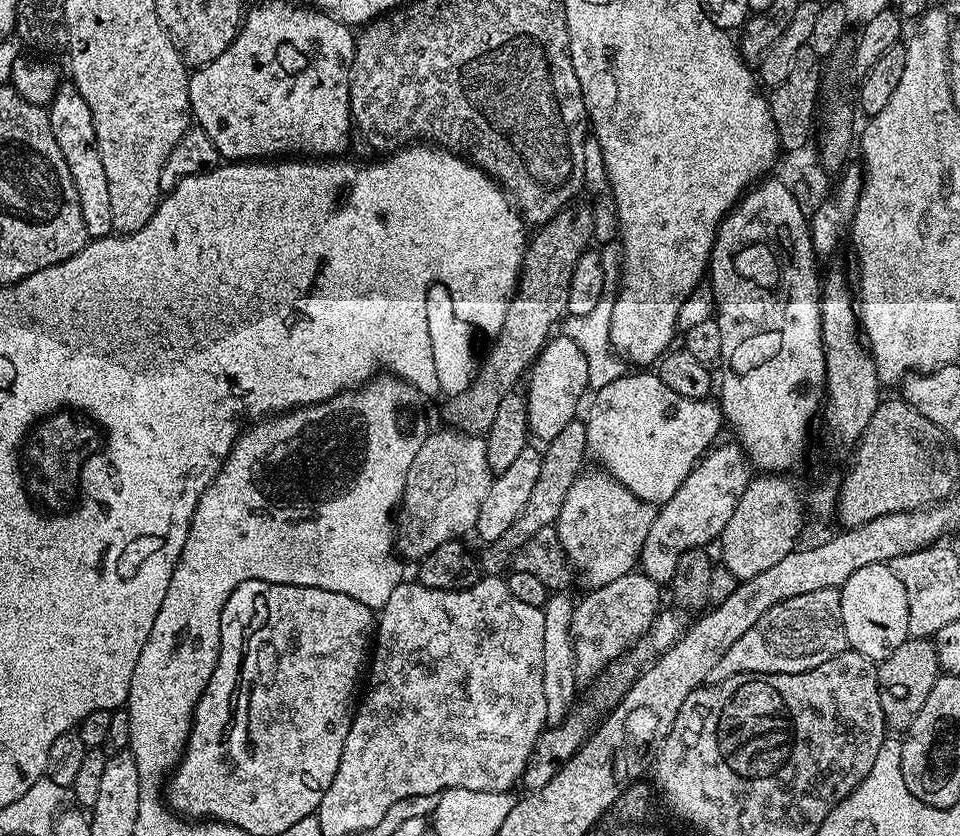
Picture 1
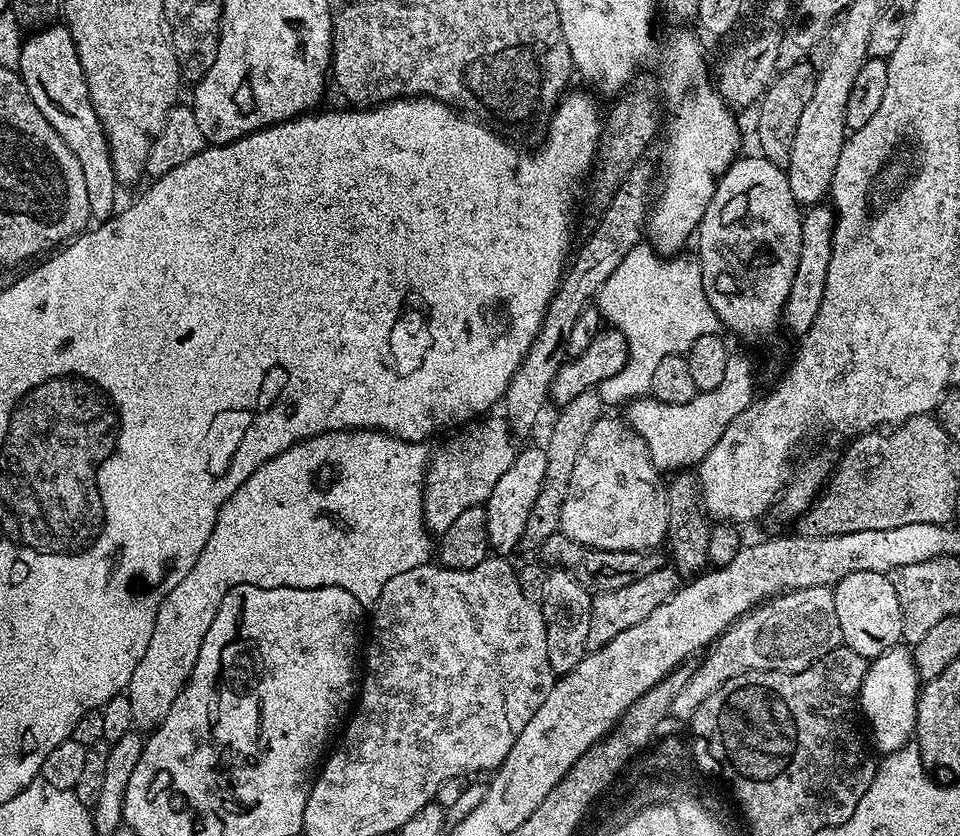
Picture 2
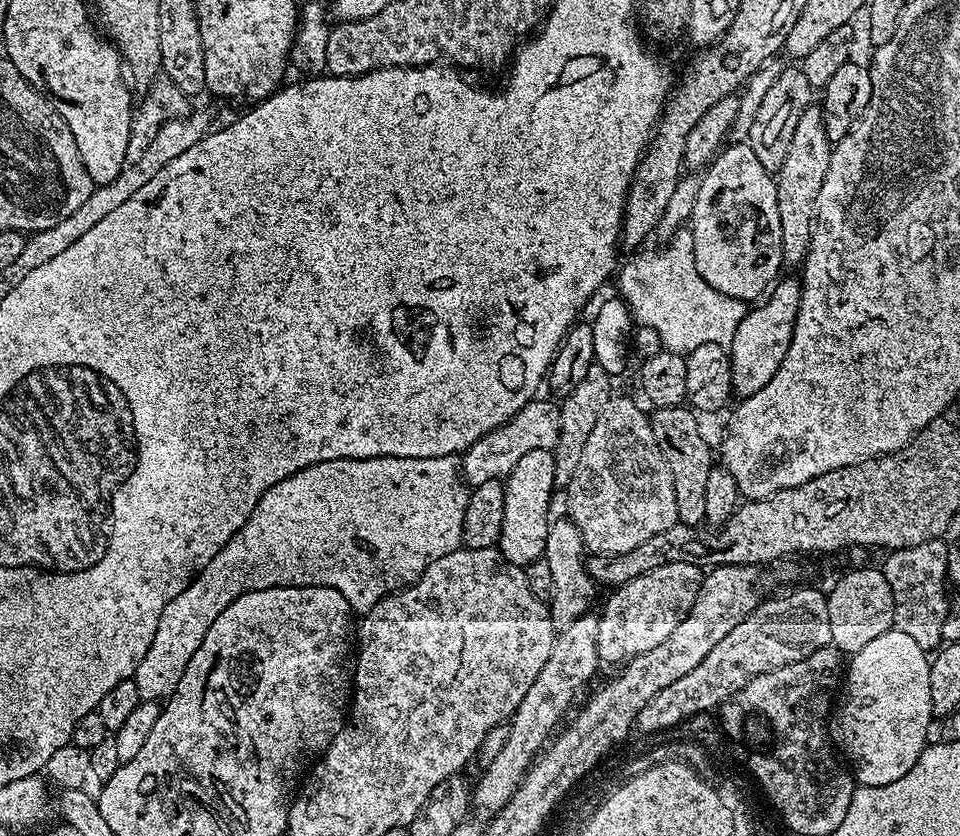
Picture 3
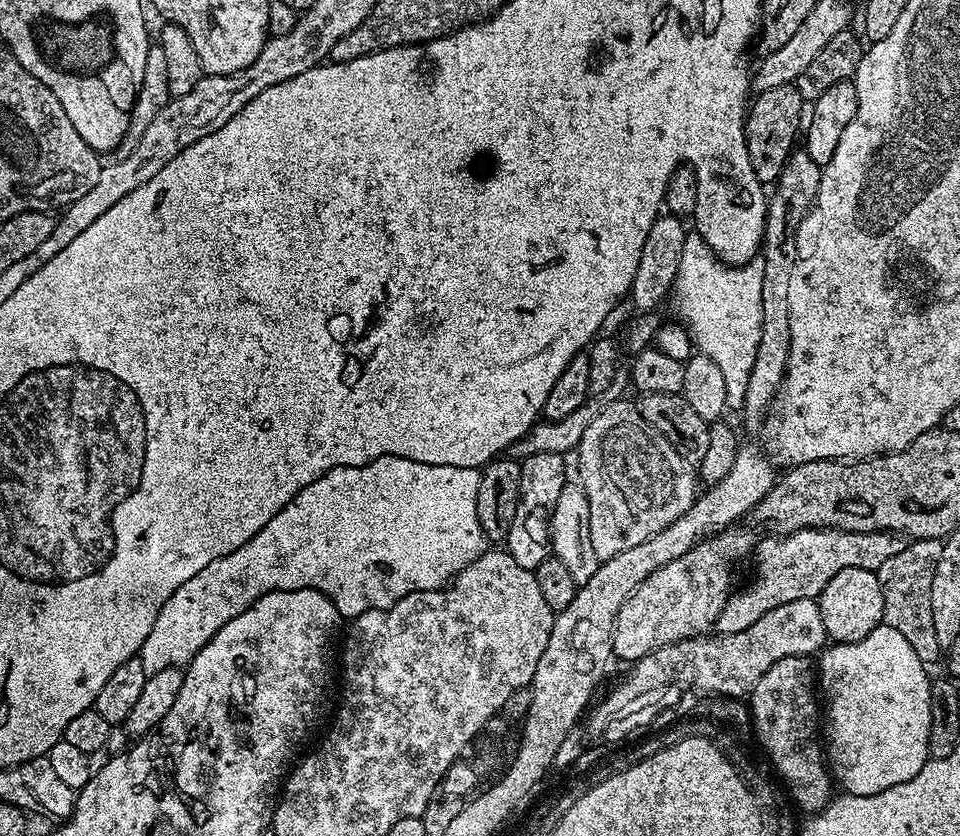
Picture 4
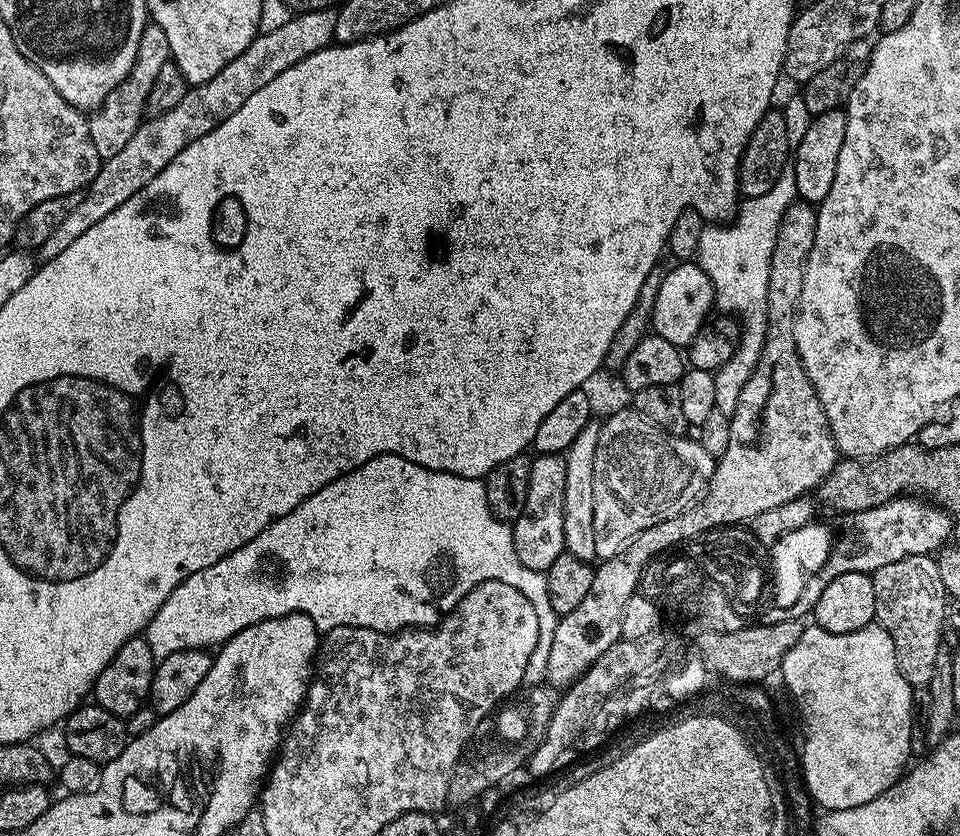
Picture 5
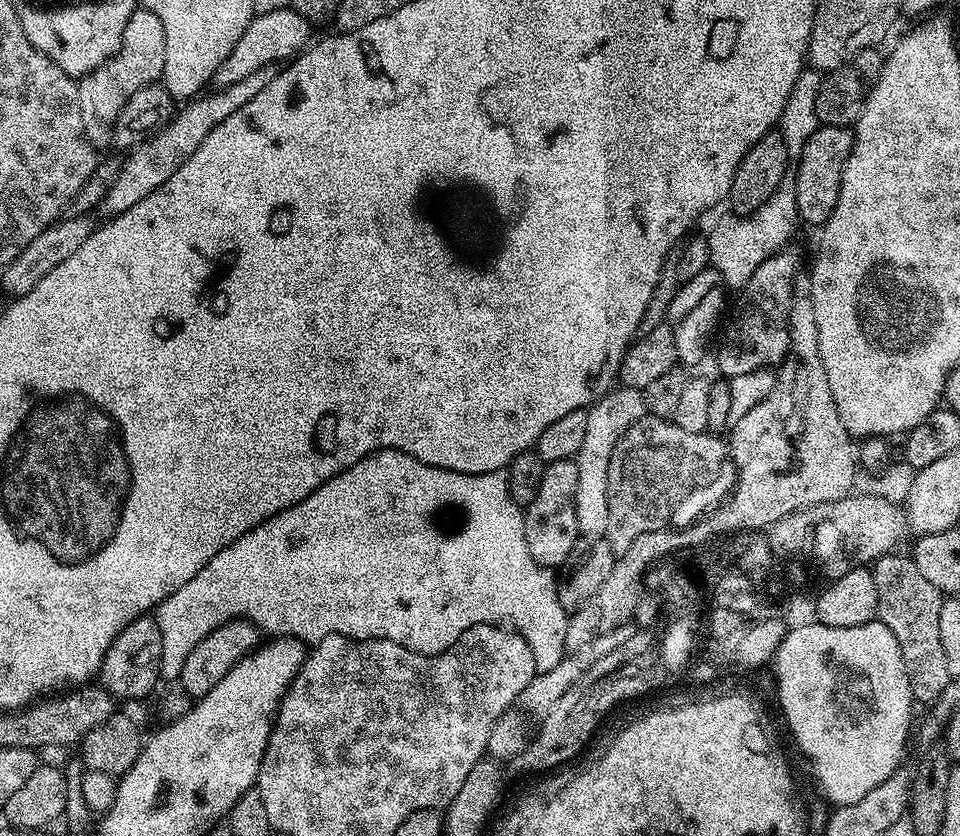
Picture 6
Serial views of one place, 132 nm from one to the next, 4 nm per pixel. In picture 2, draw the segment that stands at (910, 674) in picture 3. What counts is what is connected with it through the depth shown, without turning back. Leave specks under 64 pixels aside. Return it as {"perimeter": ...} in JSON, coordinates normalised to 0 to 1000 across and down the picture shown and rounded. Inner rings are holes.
{"perimeter":[[[931,774],[905,793],[894,834],[894,847],[898,856],[900,852],[901,859],[908,865],[907,889],[910,895],[913,889],[914,901],[930,900],[951,884],[954,874],[954,840],[959,822],[960,815],[954,806],[950,782],[945,774]]]}

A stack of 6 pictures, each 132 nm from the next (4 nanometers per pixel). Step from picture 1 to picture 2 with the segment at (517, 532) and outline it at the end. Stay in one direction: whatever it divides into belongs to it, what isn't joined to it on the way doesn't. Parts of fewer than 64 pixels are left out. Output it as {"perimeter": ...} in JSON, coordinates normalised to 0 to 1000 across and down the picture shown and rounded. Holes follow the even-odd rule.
{"perimeter":[[[614,467],[602,471],[598,481],[586,484],[582,489],[579,504],[571,517],[571,531],[566,532],[569,543],[569,572],[565,572],[565,586],[560,586],[560,596],[556,600],[556,610],[552,610],[552,624],[548,624],[548,634],[542,645],[542,656],[560,658],[573,639],[583,635],[585,605],[590,602],[590,586],[594,586],[594,567],[598,567],[598,553],[602,553],[602,543],[606,543],[606,532],[610,530],[610,519],[619,514],[619,505],[630,496],[631,486],[625,480],[625,470]]]}

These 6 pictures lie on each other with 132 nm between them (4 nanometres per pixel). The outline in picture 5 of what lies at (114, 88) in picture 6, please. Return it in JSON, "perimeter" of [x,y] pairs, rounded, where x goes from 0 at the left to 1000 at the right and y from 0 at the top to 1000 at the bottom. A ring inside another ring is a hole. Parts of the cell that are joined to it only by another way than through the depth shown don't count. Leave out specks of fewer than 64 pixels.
{"perimeter":[[[157,26],[151,29],[148,36],[148,50],[144,55],[144,65],[135,89],[108,118],[107,124],[99,130],[92,144],[94,165],[98,170],[98,179],[102,179],[105,194],[119,189],[119,184],[124,184],[130,177],[131,170],[135,170],[135,165],[140,165],[145,158],[146,150],[152,142],[154,118],[156,110],[160,108],[160,98],[165,93],[165,87],[169,85],[169,79],[173,79],[178,65],[177,50],[173,50],[169,31]]]}

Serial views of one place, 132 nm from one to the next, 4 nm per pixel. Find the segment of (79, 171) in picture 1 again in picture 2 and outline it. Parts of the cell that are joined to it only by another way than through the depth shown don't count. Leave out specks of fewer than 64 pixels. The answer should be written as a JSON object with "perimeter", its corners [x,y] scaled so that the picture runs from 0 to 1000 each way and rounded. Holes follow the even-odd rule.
{"perimeter":[[[51,31],[34,37],[23,55],[20,79],[21,97],[27,103],[35,127],[44,132],[44,141],[60,156],[60,165],[73,175],[85,199],[85,213],[90,213],[90,237],[94,242],[94,260],[97,264],[116,263],[122,252],[121,224],[123,217],[113,178],[113,166],[100,129],[94,122],[94,108],[77,55],[77,45],[69,31]]]}

